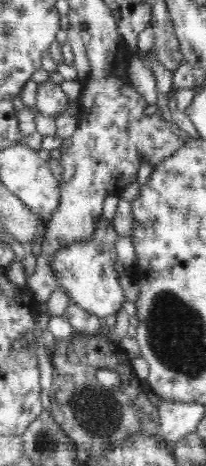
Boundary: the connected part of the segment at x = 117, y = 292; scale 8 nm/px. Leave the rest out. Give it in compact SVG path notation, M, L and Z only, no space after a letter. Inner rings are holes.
M101 216L99 221L97 231L91 239L74 242L73 245L53 252L51 267L57 277L59 289L65 289L71 301L103 320L122 310L125 292L119 285L119 275L113 267L114 261L117 260L116 241L119 237L112 223L105 217Z

